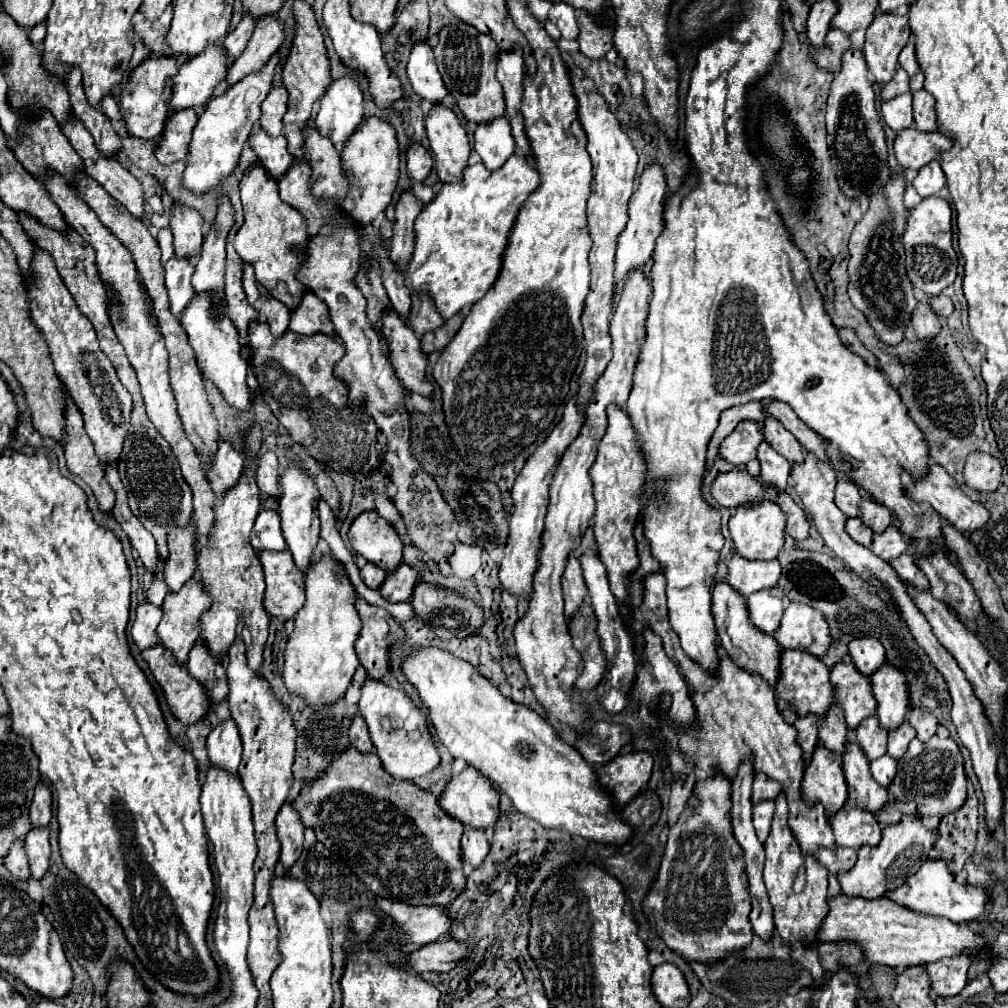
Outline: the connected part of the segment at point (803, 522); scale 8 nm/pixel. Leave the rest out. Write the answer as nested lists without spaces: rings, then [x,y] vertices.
[[[779,495],[777,497],[777,505],[785,511],[787,515],[787,527],[785,527],[785,533],[791,535],[793,539],[801,541],[801,539],[807,539],[809,537],[809,521],[803,513],[801,507],[797,507],[797,503],[789,497],[789,495]]]

